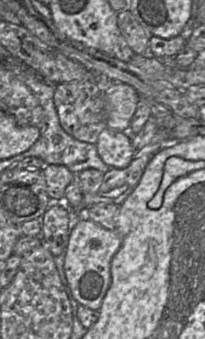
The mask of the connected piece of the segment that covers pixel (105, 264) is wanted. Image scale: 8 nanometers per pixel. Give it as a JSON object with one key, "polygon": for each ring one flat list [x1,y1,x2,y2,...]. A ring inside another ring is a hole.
{"polygon":[[86,213,72,228,65,252,64,271,74,298,80,305,99,310,111,283,111,261,122,239,116,230,109,230,88,219]]}

